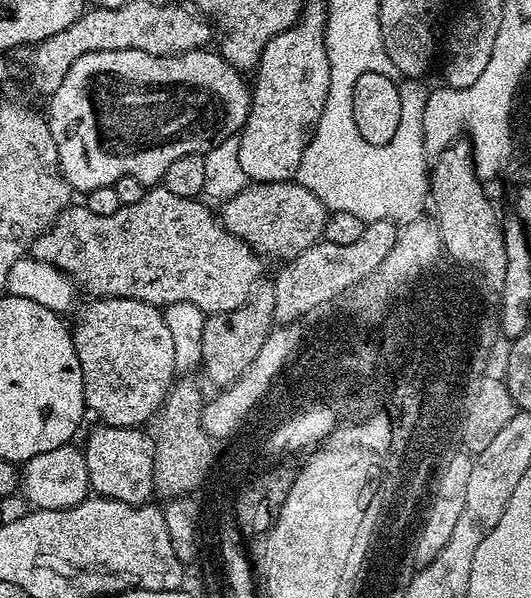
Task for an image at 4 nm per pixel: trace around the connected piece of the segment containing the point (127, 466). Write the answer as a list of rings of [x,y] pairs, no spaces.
[[[100,423],[98,427],[88,434],[87,445],[82,445],[81,448],[85,466],[89,470],[90,491],[96,496],[104,496],[126,504],[148,503],[155,490],[153,482],[154,435],[142,427],[118,428],[104,423]]]

